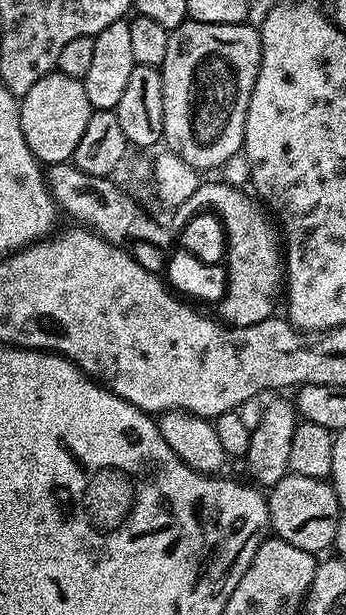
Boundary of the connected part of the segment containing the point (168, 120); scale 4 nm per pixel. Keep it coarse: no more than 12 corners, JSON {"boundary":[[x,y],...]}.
{"boundary":[[182,22],[161,67],[163,142],[206,172],[243,144],[247,22]]}

